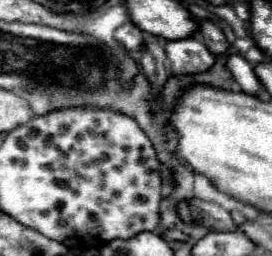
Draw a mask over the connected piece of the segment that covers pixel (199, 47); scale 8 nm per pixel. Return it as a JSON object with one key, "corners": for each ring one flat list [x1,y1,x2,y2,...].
{"corners":[[197,37,167,41,165,53,167,53,167,59,169,59,171,71,175,75,201,73,201,71,207,71,215,63,207,45]]}

